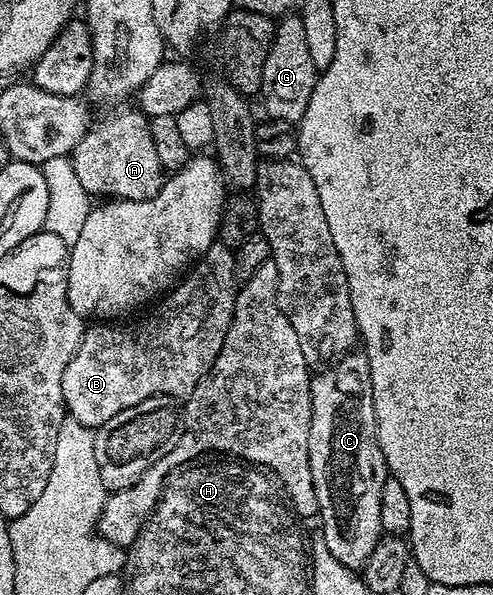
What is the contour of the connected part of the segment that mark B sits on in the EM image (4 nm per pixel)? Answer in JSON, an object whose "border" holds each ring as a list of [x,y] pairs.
{"border":[[[215,242],[190,271],[153,305],[151,316],[129,322],[94,322],[83,331],[80,346],[72,362],[68,362],[68,370],[64,370],[62,385],[69,419],[96,430],[108,422],[108,418],[116,418],[120,410],[128,410],[153,396],[185,398],[192,394],[194,387],[216,362],[232,322],[236,295],[234,252]]]}

